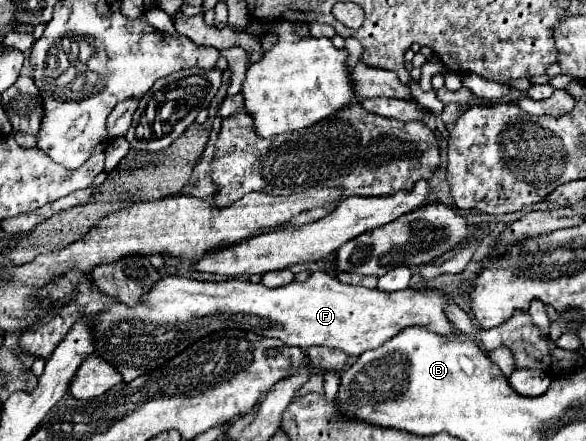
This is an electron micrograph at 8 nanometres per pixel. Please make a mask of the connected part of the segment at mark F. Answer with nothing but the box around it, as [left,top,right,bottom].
[19,270,461,382]

